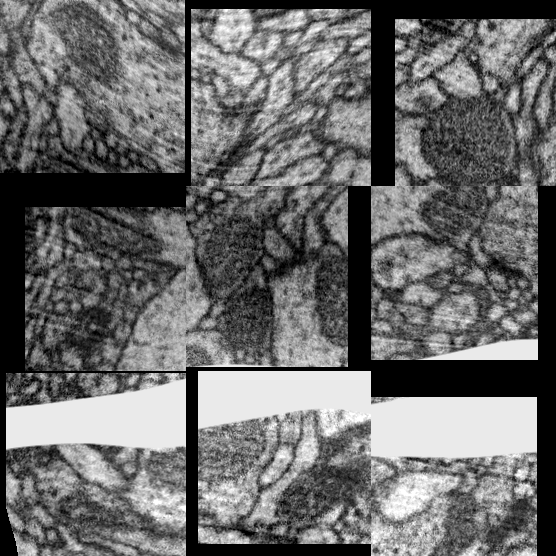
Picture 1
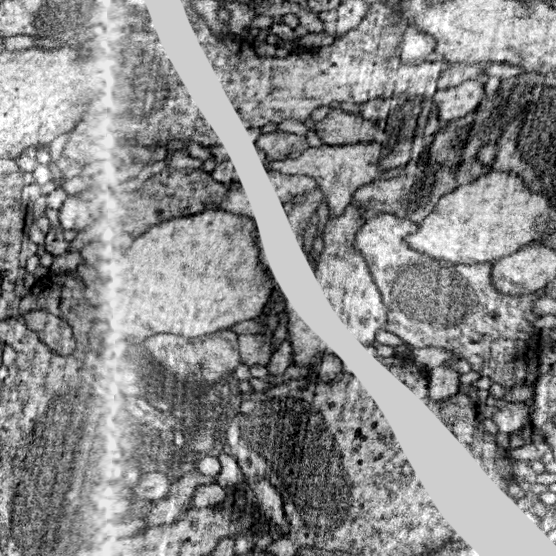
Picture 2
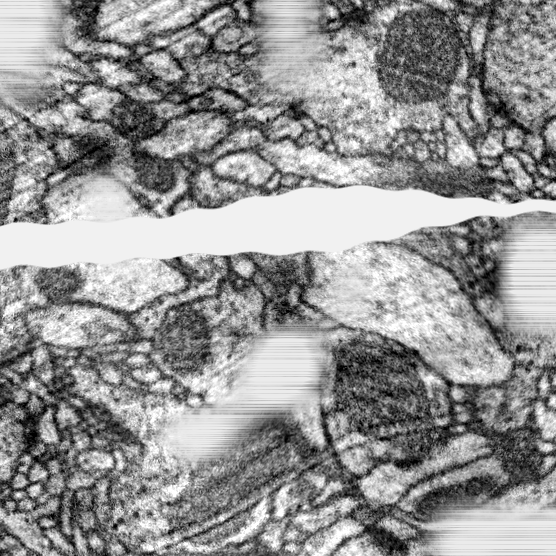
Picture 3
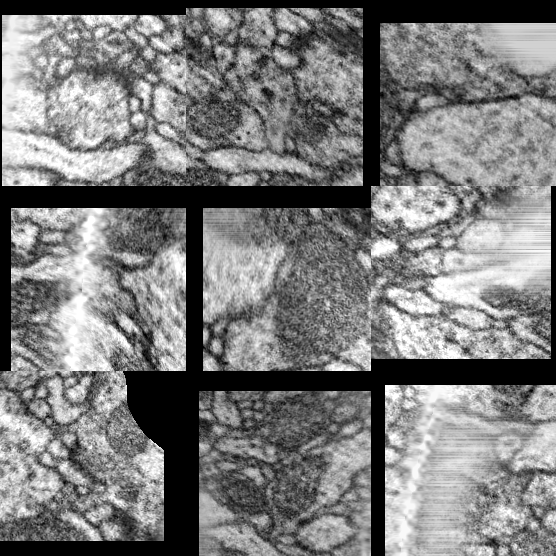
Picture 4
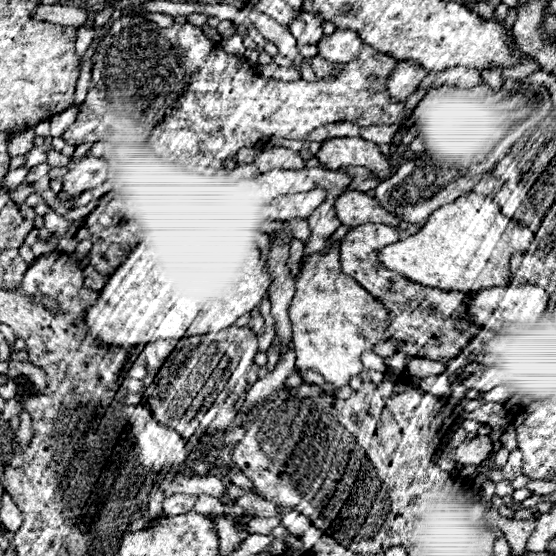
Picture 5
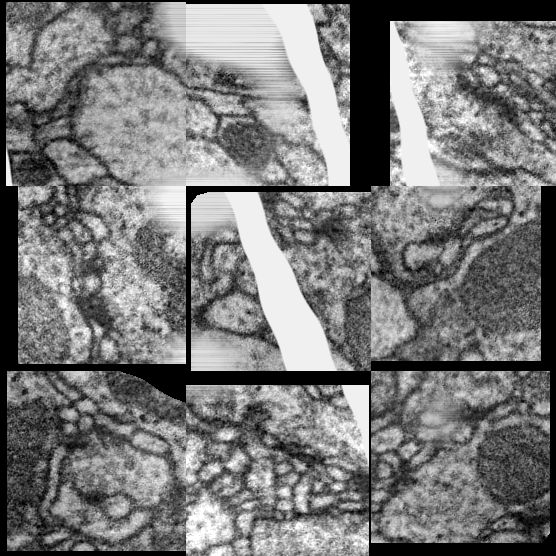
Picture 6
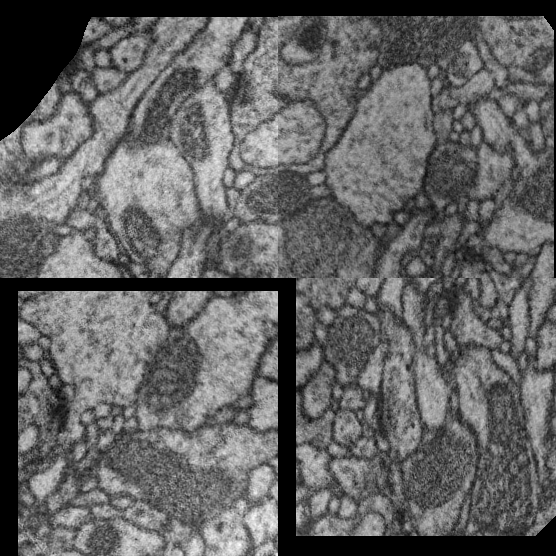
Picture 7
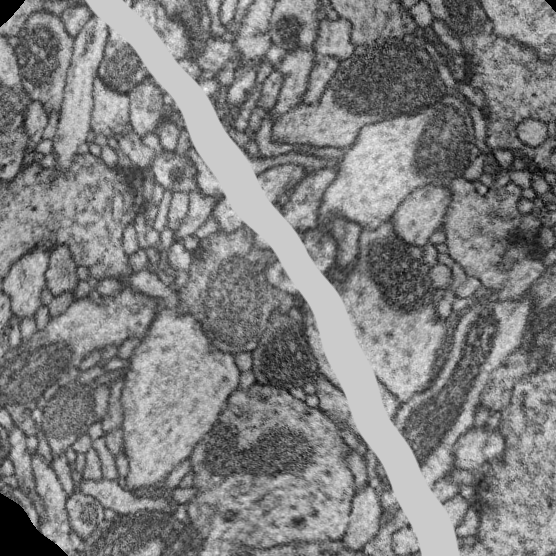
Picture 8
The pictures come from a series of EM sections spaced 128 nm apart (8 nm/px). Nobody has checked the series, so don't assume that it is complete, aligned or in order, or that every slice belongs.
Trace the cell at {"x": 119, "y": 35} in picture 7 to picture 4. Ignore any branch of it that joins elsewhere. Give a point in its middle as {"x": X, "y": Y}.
{"x": 457, "y": 229}

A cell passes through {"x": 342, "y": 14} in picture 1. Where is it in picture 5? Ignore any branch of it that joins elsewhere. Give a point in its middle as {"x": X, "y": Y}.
{"x": 343, "y": 47}

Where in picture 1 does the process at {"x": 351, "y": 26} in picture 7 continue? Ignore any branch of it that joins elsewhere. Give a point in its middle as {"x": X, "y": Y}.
{"x": 208, "y": 455}

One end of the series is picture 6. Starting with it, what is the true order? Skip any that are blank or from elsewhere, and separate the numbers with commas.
6, 2, 5, 3, 1, 8, 4, 7

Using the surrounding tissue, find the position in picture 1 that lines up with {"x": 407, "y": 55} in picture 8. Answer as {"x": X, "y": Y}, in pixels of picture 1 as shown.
{"x": 510, "y": 146}

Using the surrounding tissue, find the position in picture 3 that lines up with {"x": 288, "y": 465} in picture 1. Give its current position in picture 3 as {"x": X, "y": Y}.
{"x": 315, "y": 441}

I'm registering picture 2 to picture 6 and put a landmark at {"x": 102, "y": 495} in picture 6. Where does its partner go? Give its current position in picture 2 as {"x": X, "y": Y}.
{"x": 229, "y": 489}

